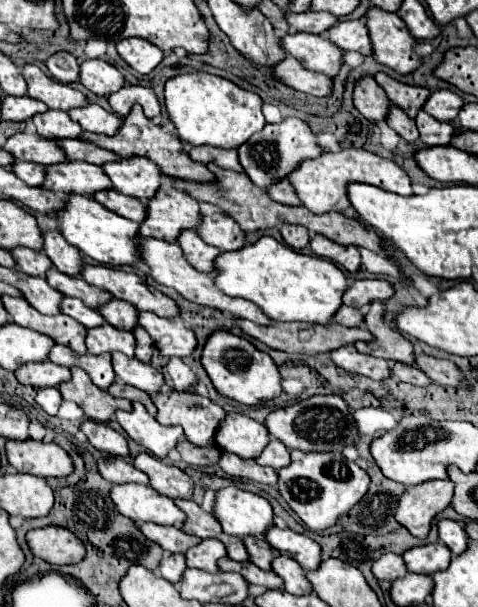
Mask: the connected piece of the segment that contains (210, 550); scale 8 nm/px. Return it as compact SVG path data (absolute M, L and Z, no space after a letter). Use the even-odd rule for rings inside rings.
M202 540L198 546L186 552L186 564L190 568L202 568L208 572L220 572L218 560L226 556L226 546L218 540Z

